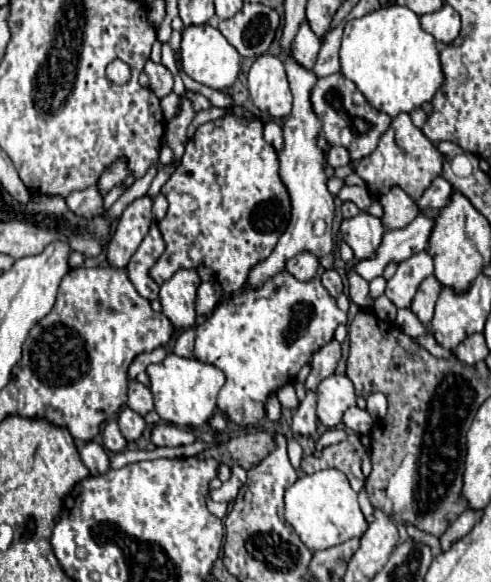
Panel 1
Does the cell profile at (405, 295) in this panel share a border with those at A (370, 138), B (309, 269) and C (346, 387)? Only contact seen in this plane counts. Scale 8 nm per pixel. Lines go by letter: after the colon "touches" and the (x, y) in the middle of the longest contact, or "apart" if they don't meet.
A: apart
B: apart
C: apart

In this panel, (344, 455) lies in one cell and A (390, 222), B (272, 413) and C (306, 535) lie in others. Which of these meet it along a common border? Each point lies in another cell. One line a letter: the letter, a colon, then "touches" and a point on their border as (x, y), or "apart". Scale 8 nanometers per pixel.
A: apart
B: apart
C: touches (347, 478)

